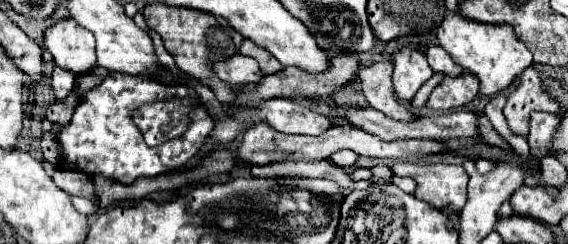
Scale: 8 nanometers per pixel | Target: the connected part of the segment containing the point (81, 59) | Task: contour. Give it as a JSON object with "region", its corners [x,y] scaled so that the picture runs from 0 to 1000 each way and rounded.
{"region":[[[113,78],[88,111],[77,152],[77,193],[92,217],[102,275],[130,307],[151,307],[169,283],[165,143],[130,78]]]}

